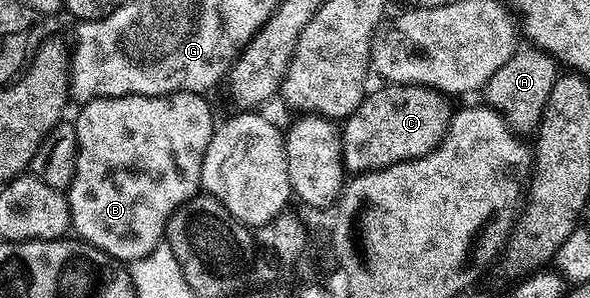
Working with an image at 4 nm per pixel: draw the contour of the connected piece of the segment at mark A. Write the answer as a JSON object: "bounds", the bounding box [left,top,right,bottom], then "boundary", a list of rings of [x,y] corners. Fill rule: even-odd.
{"bounds":[484,46,559,138],"boundary":[[[526,46],[523,52],[522,49],[515,51],[514,56],[508,58],[508,62],[504,62],[504,66],[500,66],[500,70],[496,70],[496,74],[492,74],[492,78],[488,78],[484,89],[484,95],[486,95],[485,103],[502,117],[506,127],[512,133],[526,138],[524,136],[528,135],[529,132],[531,135],[537,129],[540,121],[542,121],[544,106],[548,102],[548,94],[552,94],[552,86],[558,81],[559,75],[559,65],[551,60],[545,52],[541,52],[533,46]]]}

